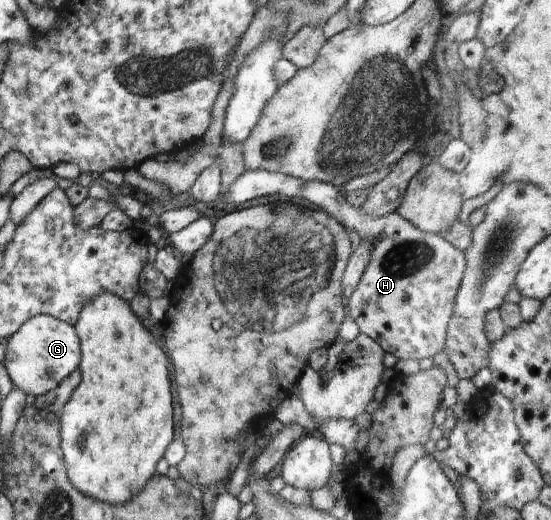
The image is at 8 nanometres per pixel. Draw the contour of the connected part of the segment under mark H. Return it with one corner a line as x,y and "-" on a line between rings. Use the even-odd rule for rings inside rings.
318,180
304,181
302,198
323,209
332,218
336,218
347,232
350,230
358,232
360,239
367,240
373,246
370,263
366,266
356,291
348,300
350,317
354,319
359,332
374,340
384,353
390,353
398,360
419,361
423,358
433,358
444,350
448,324
465,270
466,258
463,252
441,235
422,232
414,224
401,218
397,211
380,218
362,214
360,209
348,203
345,195
331,183

